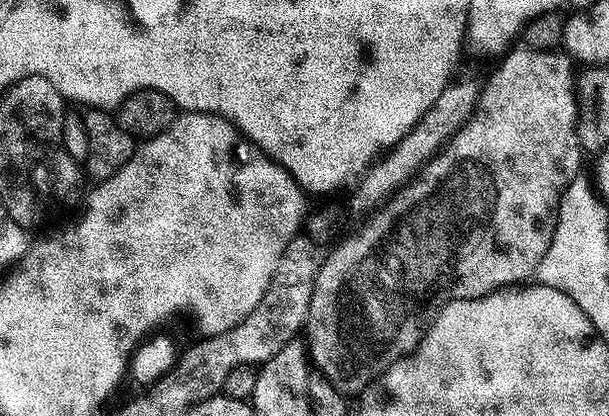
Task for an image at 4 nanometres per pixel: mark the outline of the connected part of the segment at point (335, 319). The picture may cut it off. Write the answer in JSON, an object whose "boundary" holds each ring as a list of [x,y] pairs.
{"boundary":[[[516,47],[503,54],[500,63],[501,65],[489,75],[488,82],[479,90],[478,108],[472,118],[420,168],[419,173],[407,185],[397,189],[379,209],[375,210],[369,216],[372,218],[357,233],[349,232],[331,250],[333,253],[320,261],[320,269],[314,279],[314,291],[310,295],[306,348],[310,354],[311,364],[340,394],[363,394],[384,370],[389,369],[395,361],[407,357],[420,344],[432,320],[440,312],[441,305],[462,299],[478,299],[490,295],[495,289],[516,287],[527,282],[535,274],[538,263],[550,247],[552,232],[556,229],[556,211],[560,207],[560,196],[564,194],[567,185],[577,180],[576,172],[580,169],[580,153],[582,154],[578,132],[578,93],[574,88],[574,73],[572,77],[574,62],[564,51],[548,52]]]}

